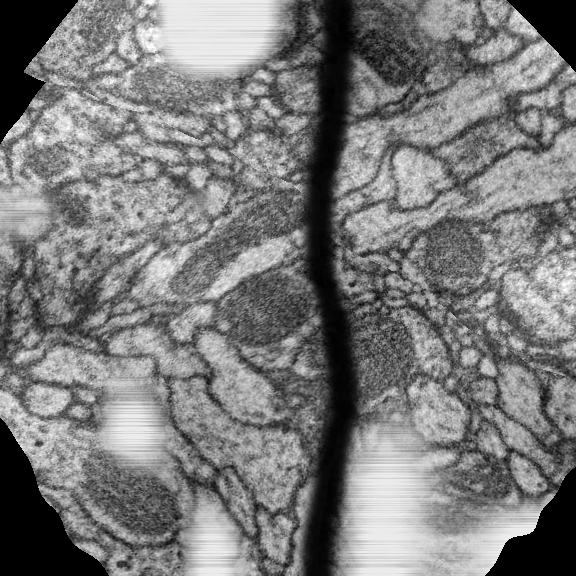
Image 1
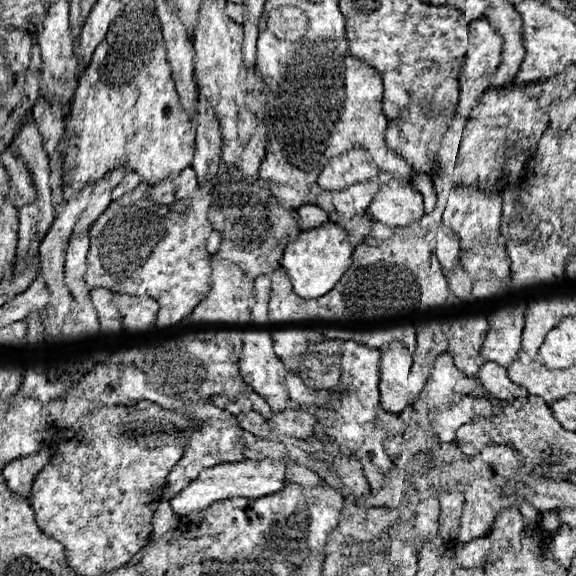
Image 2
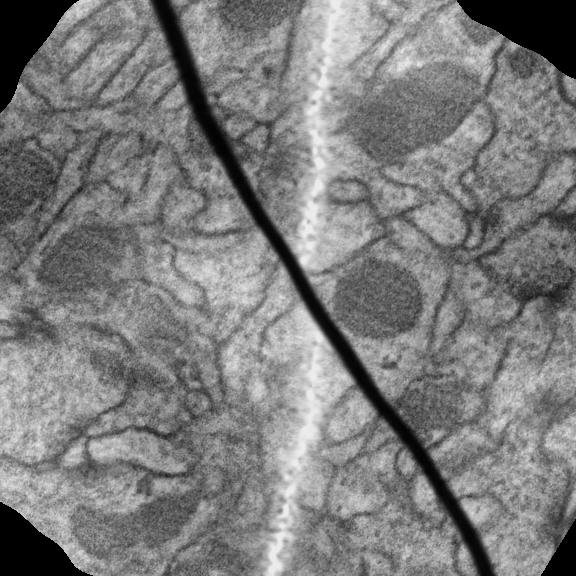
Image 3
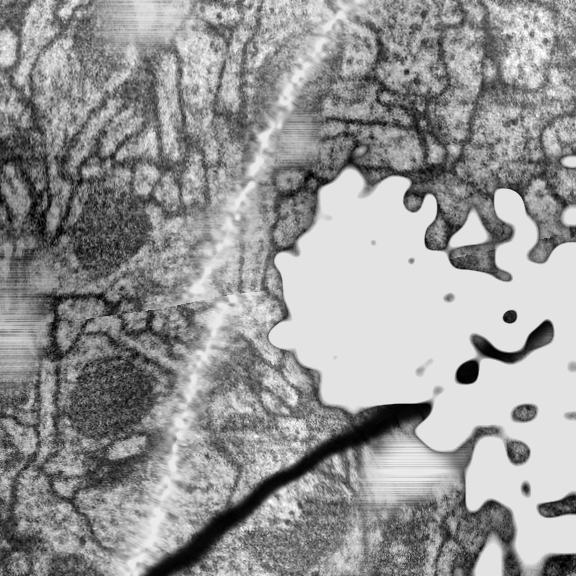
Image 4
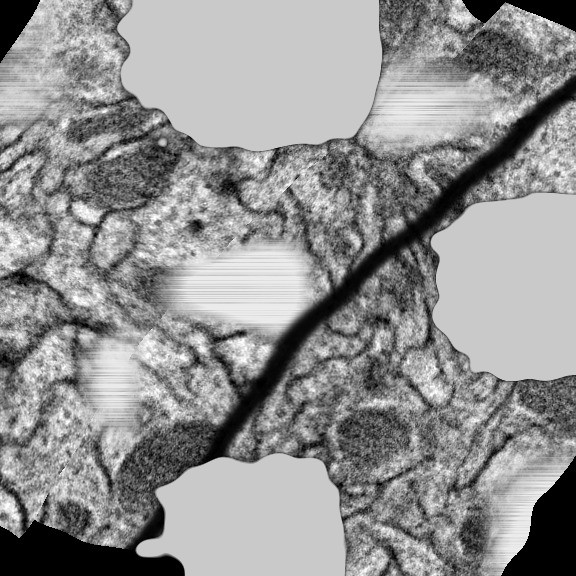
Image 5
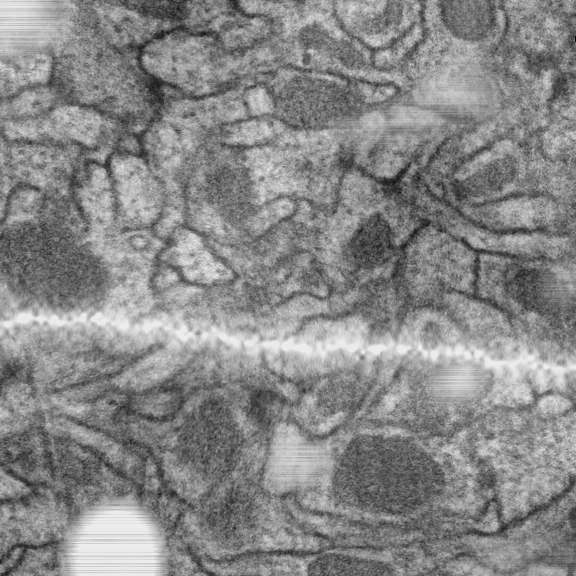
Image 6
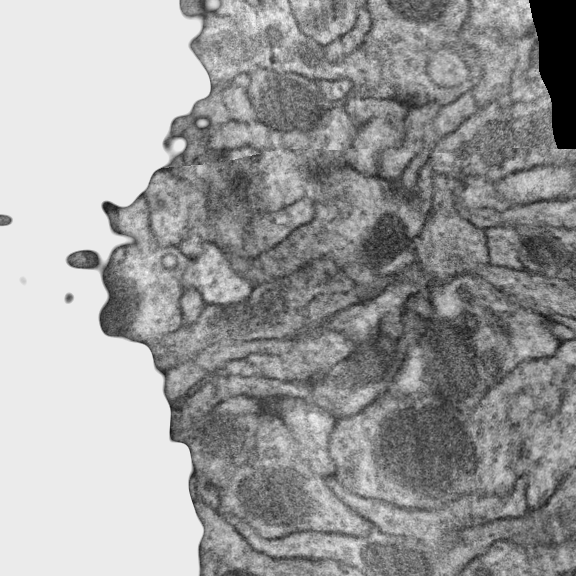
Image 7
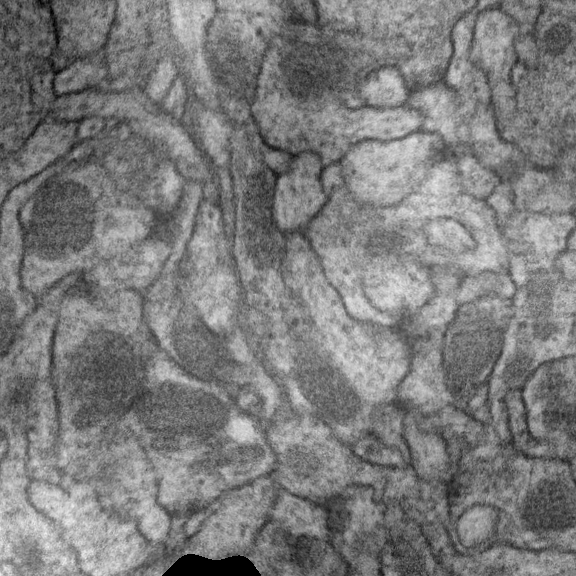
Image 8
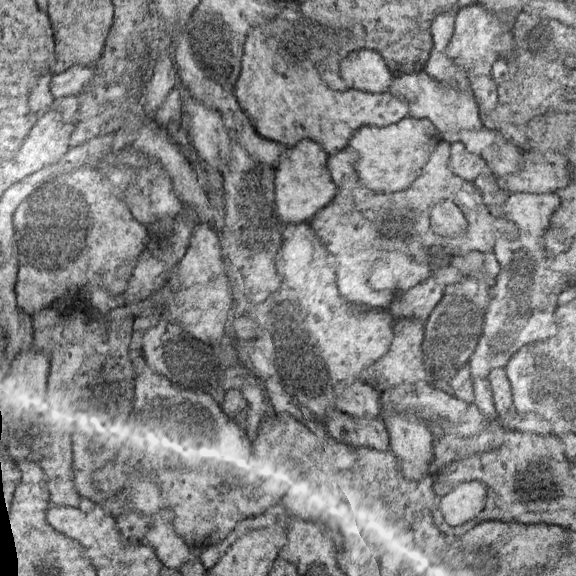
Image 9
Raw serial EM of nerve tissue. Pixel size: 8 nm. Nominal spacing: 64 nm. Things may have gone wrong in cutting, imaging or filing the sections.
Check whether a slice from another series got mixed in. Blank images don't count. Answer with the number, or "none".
1

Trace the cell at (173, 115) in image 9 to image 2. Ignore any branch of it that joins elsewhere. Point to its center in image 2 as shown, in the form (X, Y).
(162, 193)

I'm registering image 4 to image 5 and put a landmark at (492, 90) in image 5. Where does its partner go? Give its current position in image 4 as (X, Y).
(271, 508)

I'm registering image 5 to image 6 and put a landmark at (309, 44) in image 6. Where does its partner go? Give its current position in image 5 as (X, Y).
(82, 139)

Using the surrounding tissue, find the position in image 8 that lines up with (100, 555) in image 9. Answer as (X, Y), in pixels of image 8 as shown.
(81, 536)

